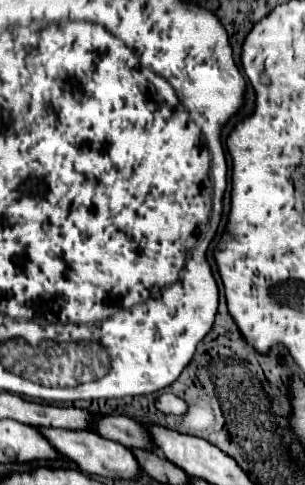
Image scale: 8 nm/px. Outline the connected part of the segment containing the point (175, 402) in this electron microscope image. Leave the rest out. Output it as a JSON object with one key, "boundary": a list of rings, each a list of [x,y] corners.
{"boundary":[[[170,392],[160,394],[160,398],[158,398],[158,402],[156,402],[156,408],[158,408],[160,412],[164,412],[164,414],[186,414],[186,410],[188,410],[186,402],[184,402],[182,398],[170,394]]]}

